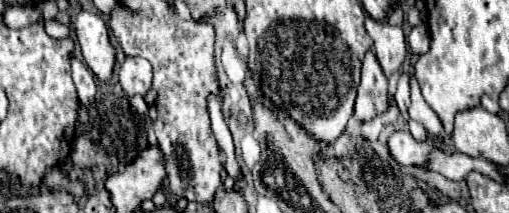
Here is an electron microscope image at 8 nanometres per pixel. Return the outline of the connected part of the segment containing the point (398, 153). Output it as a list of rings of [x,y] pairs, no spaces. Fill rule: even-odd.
[[[395,132],[389,138],[389,152],[391,152],[391,156],[399,164],[405,164],[405,166],[429,162],[429,158],[431,158],[431,154],[435,150],[445,150],[445,146],[439,144],[437,140],[433,140],[431,136],[425,142],[415,140],[409,132]]]

